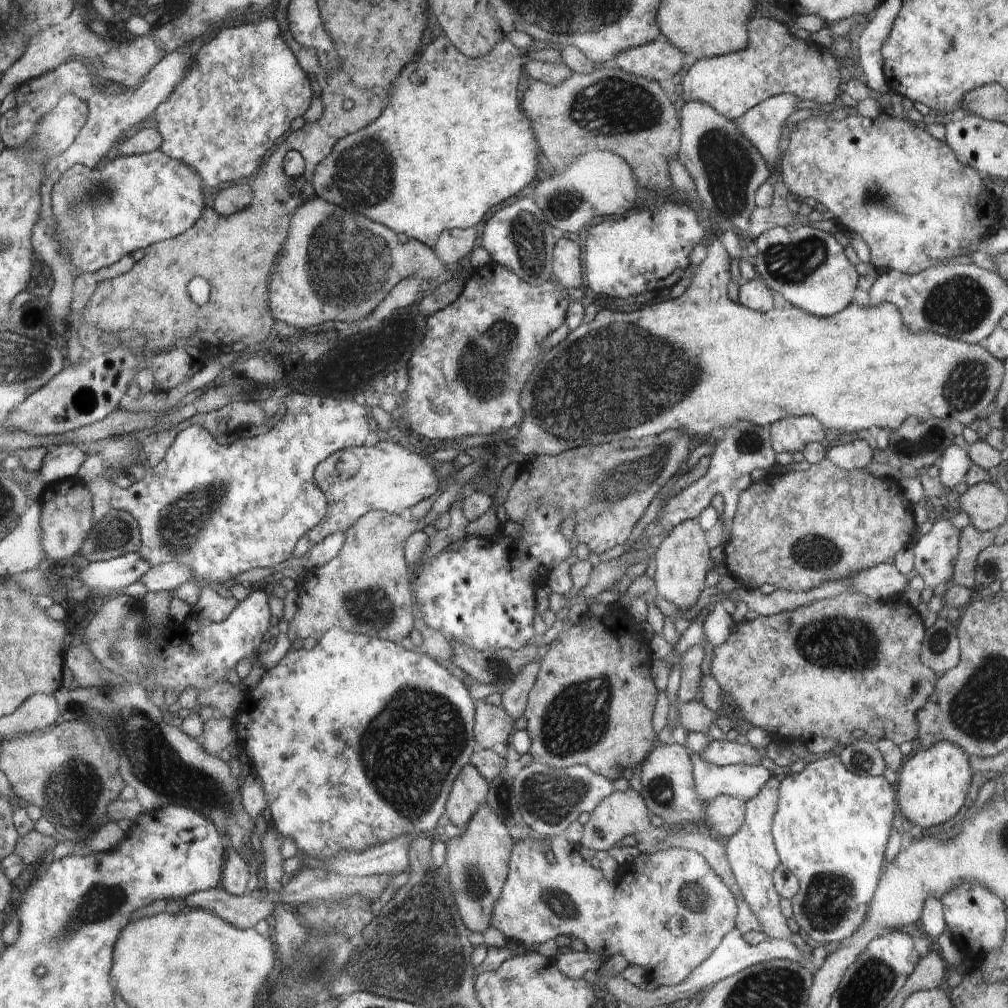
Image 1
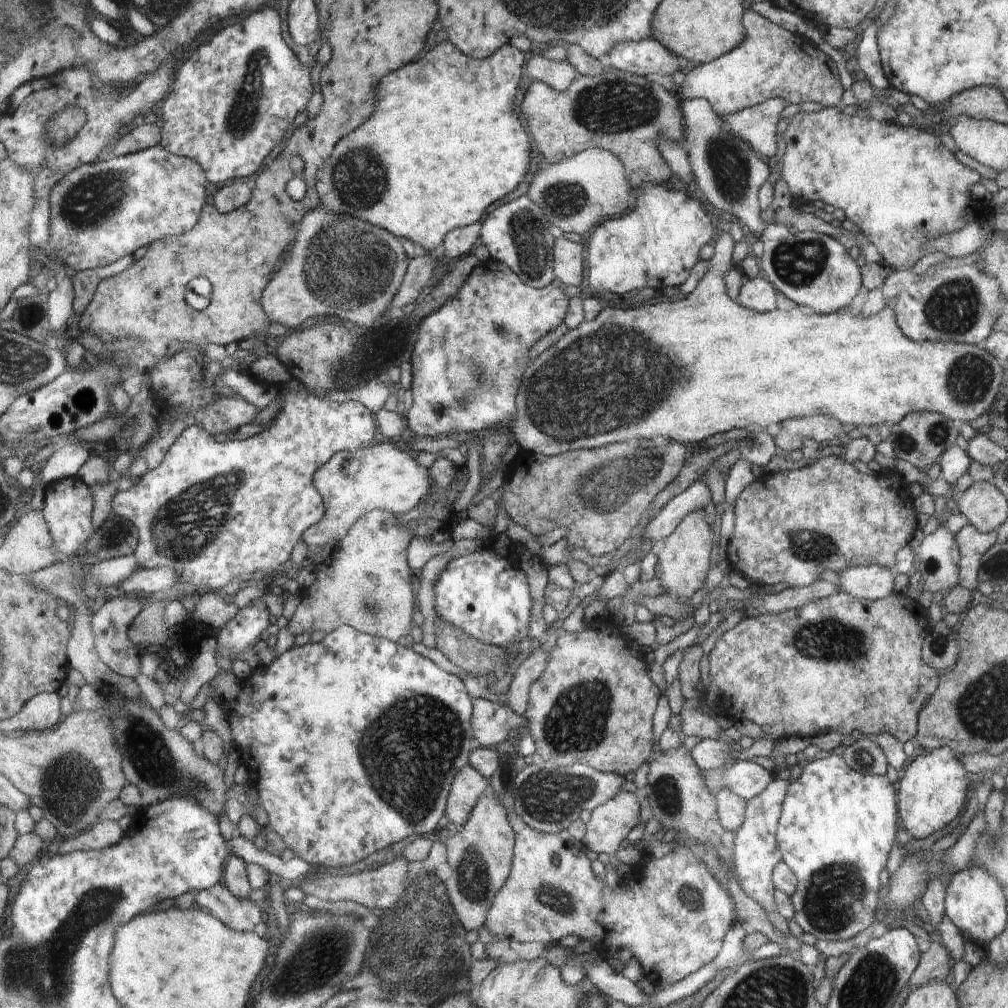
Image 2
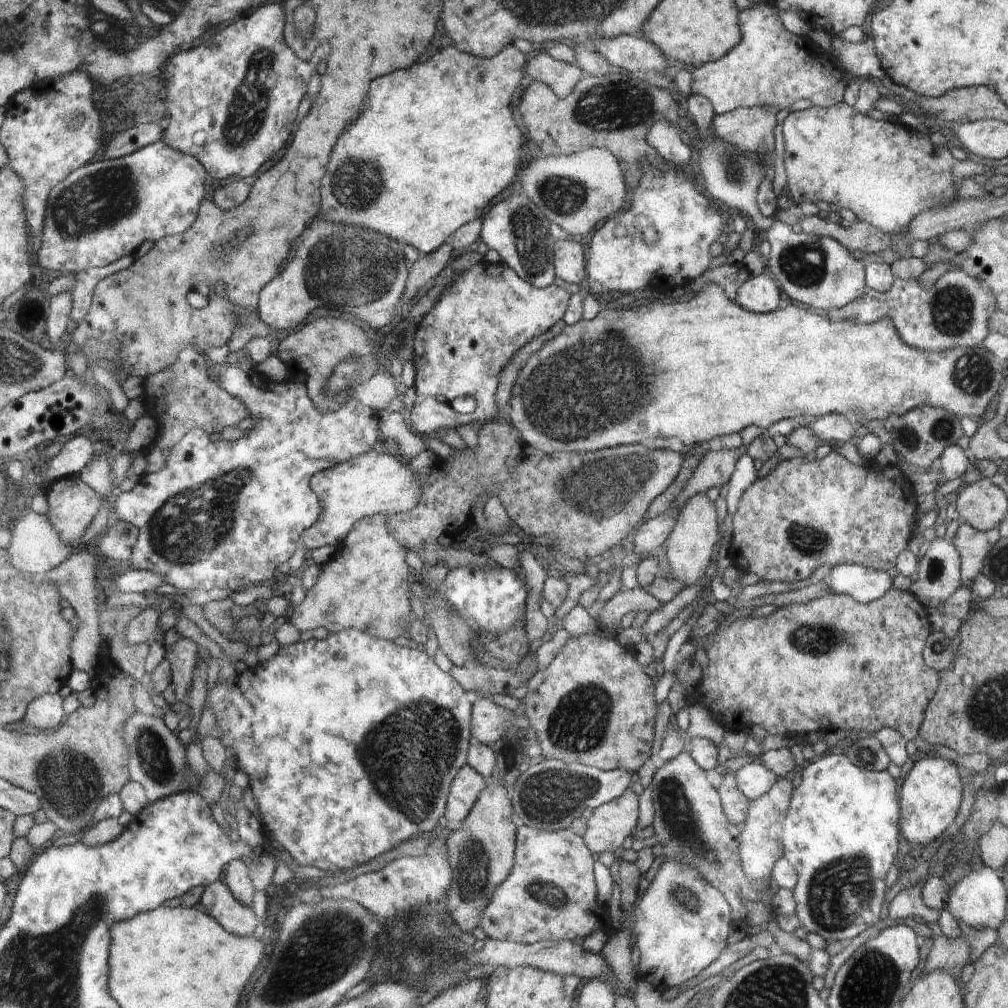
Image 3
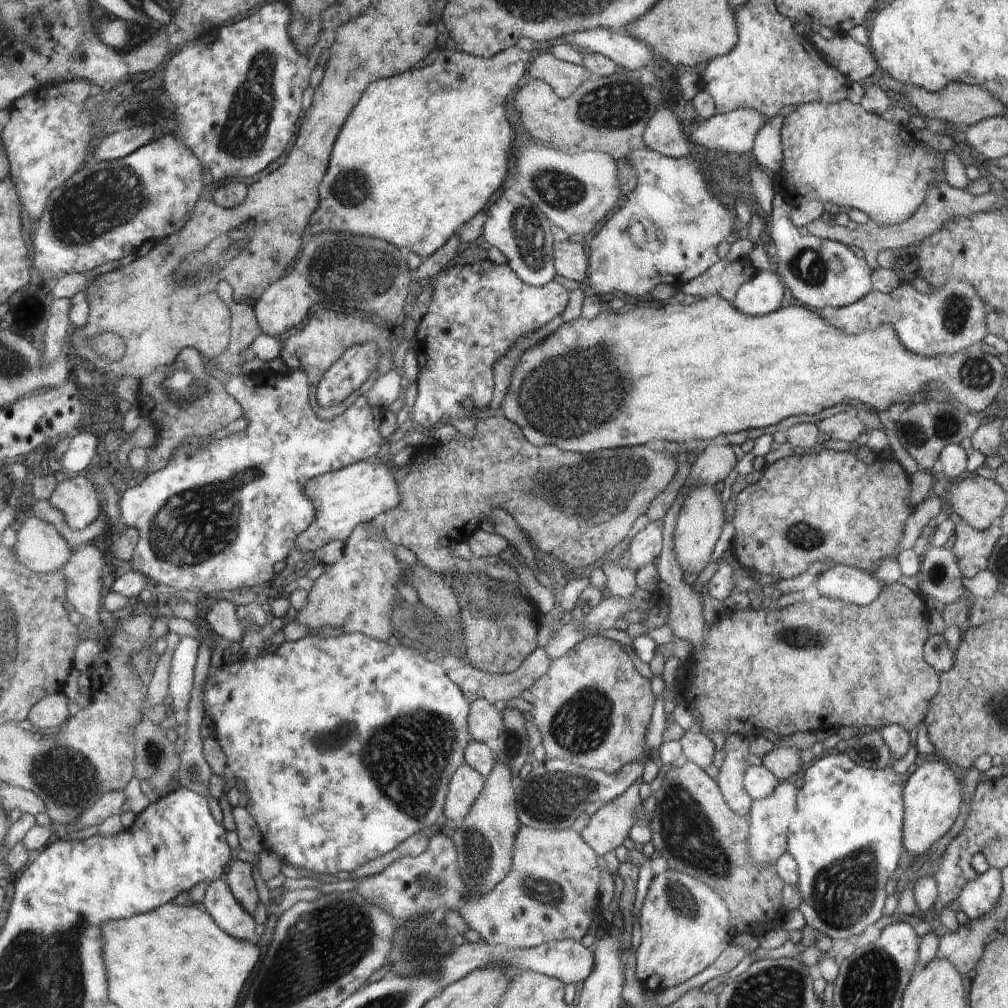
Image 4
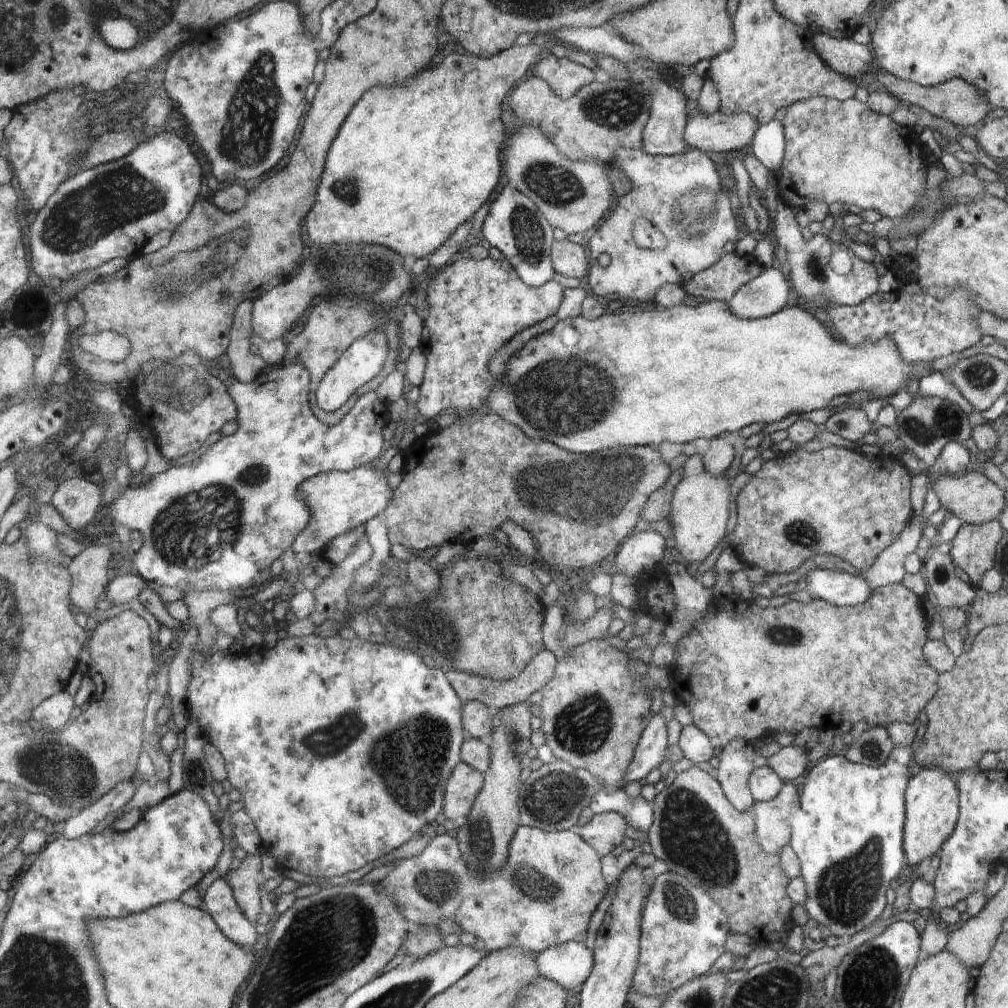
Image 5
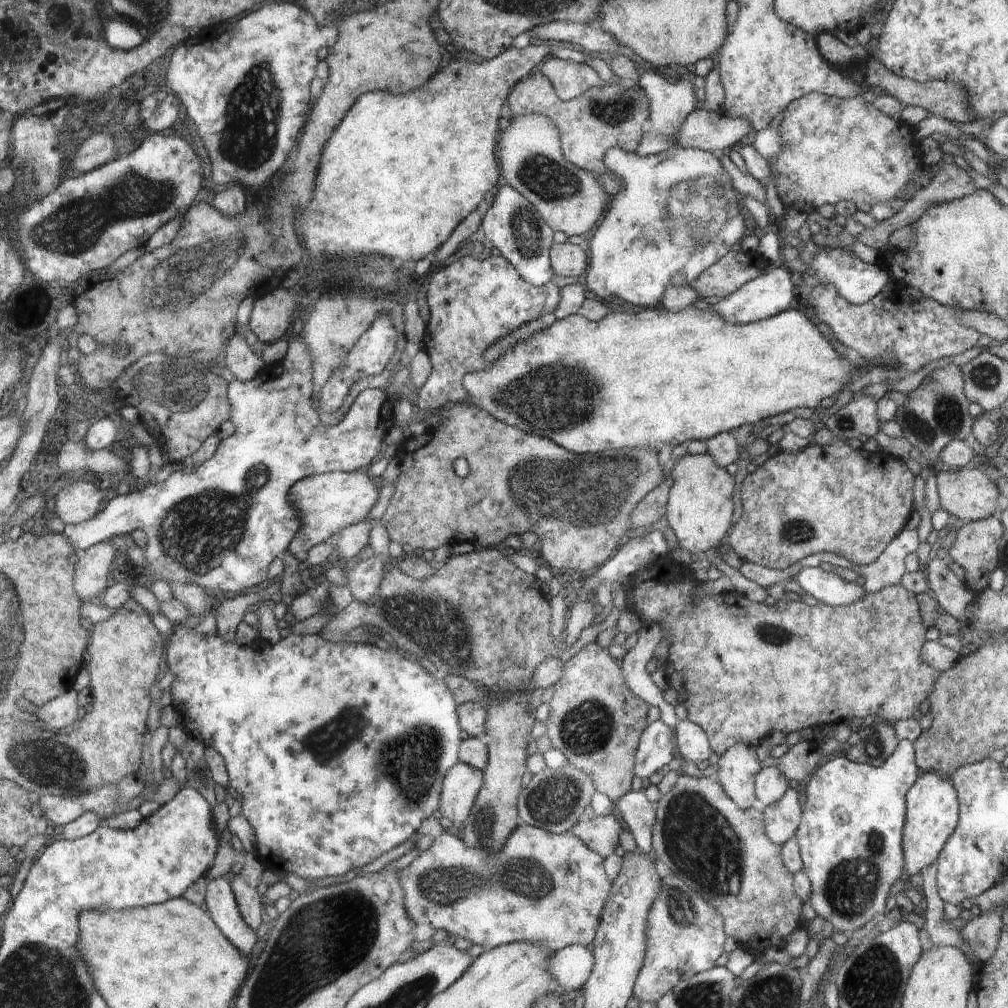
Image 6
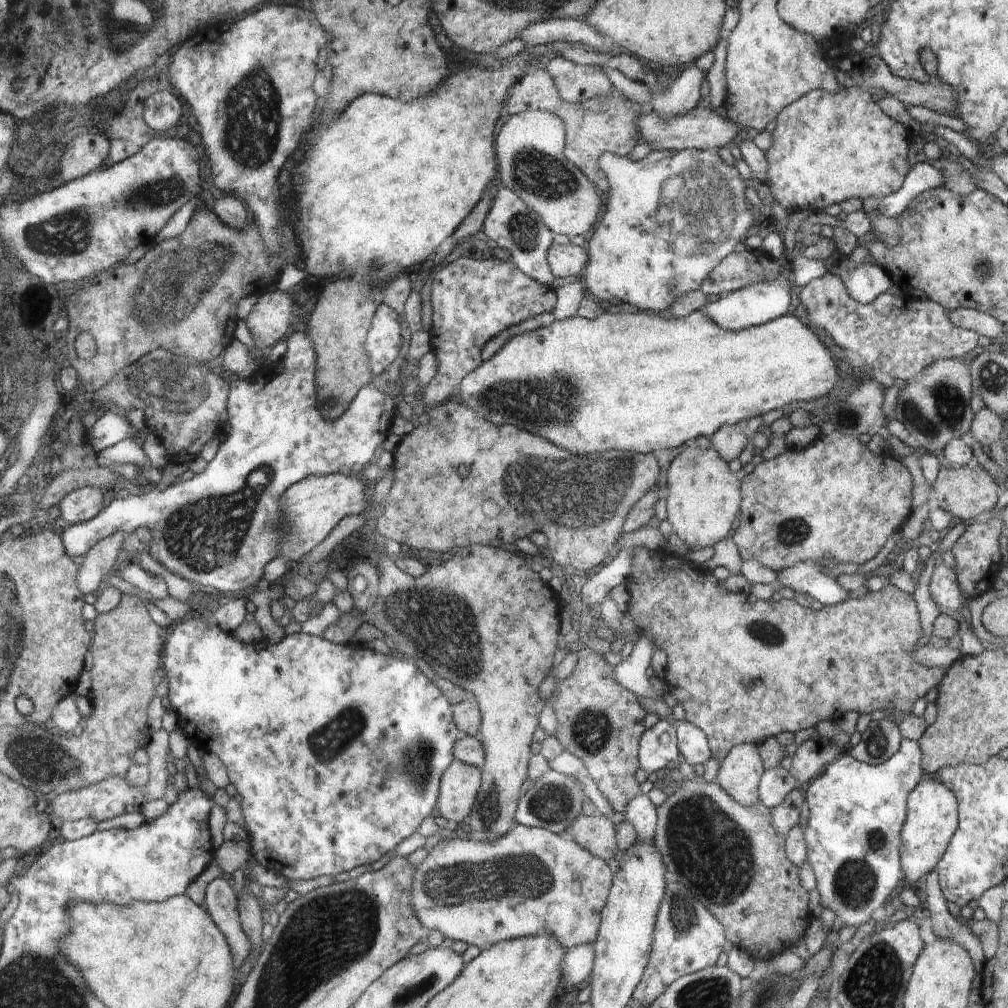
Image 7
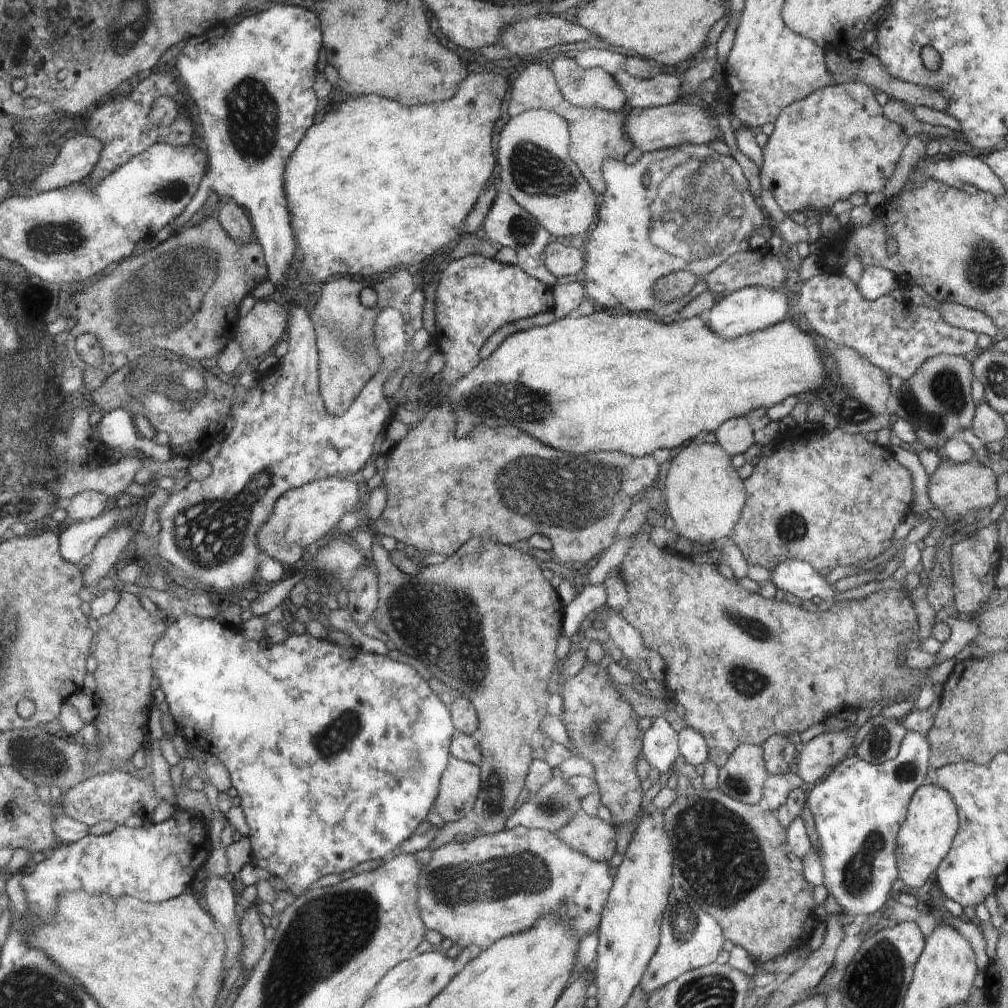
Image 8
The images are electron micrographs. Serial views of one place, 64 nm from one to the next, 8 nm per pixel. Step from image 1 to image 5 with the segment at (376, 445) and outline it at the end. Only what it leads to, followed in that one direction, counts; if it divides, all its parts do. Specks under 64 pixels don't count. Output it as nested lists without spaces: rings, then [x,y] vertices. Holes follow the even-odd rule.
[[[361,466],[351,471],[320,473],[303,480],[298,488],[298,498],[308,507],[312,518],[294,541],[293,547],[296,554],[310,555],[310,552],[326,546],[332,538],[360,524],[365,524],[366,521],[383,512],[392,501],[392,492],[388,489],[386,477],[385,472],[380,474],[376,470]]]

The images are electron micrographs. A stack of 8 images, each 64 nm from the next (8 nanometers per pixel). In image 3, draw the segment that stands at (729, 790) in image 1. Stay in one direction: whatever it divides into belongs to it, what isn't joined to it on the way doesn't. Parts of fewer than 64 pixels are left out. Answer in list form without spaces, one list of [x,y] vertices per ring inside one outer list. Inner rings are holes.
[[[758,761],[742,766],[735,775],[738,787],[750,801],[763,797],[779,781],[773,772]]]

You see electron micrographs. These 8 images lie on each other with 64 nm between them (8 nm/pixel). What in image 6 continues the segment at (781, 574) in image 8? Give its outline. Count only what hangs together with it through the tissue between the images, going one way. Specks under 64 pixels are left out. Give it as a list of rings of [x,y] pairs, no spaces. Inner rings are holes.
[[[826,566],[802,568],[793,581],[819,602],[834,607],[852,605],[866,594],[860,580],[848,582],[843,575],[836,574],[834,569]]]

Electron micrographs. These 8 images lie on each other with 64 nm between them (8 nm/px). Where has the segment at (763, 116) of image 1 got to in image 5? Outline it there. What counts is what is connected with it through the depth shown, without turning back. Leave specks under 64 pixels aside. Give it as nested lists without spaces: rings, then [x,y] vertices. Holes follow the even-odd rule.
[[[720,111],[714,114],[695,112],[688,117],[684,140],[688,142],[690,148],[699,149],[708,154],[726,154],[741,150],[753,142],[754,135],[757,134],[760,126],[758,118],[746,112],[736,112],[730,115],[723,115]]]

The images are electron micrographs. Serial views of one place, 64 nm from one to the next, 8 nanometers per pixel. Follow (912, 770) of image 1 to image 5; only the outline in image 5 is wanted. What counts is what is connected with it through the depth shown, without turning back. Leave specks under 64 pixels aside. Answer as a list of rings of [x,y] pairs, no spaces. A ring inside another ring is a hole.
[[[924,766],[908,780],[906,786],[906,826],[904,826],[904,852],[912,869],[926,858],[933,858],[942,842],[952,836],[958,820],[958,790],[948,771],[940,766]]]

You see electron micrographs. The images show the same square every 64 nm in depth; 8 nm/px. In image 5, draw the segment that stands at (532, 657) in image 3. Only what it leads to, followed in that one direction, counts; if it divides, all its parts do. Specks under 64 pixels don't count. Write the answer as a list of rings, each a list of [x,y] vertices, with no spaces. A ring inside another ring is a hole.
[[[544,650],[539,652],[537,655],[534,655],[534,658],[524,667],[524,670],[521,670],[520,674],[511,681],[484,678],[478,675],[465,673],[464,671],[454,671],[452,669],[448,670],[447,678],[452,686],[454,686],[462,702],[480,701],[487,706],[490,712],[495,714],[500,708],[526,701],[530,694],[541,691],[547,682],[554,676],[557,665],[556,659],[557,657],[552,651]]]

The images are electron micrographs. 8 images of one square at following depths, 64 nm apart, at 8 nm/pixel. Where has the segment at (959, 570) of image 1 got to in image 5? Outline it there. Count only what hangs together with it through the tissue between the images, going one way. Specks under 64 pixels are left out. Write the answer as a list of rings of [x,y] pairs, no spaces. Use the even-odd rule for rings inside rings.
[[[998,519],[982,526],[963,523],[950,542],[952,549],[949,556],[952,562],[968,575],[974,588],[982,576],[994,567],[996,546],[1003,534]]]

